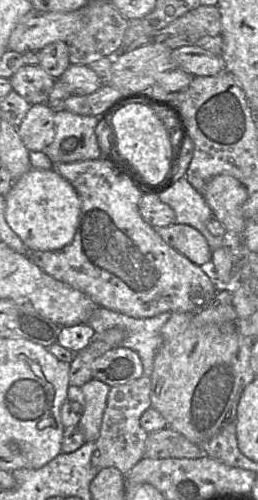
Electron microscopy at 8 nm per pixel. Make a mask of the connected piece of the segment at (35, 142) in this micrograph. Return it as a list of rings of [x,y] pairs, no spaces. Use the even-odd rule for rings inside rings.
[[[46,103],[30,106],[18,126],[18,134],[29,151],[44,151],[53,142],[56,134],[54,112]]]

